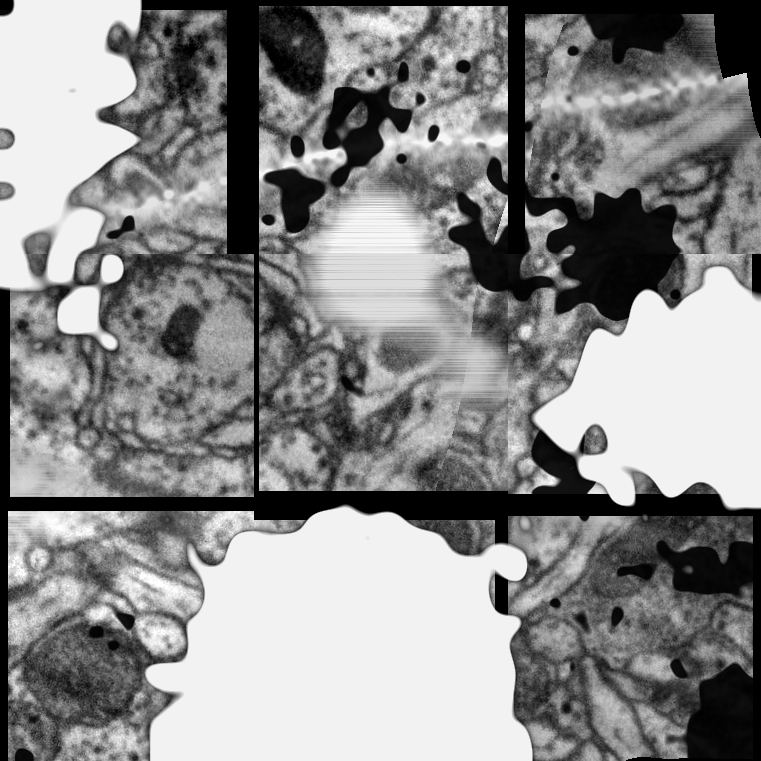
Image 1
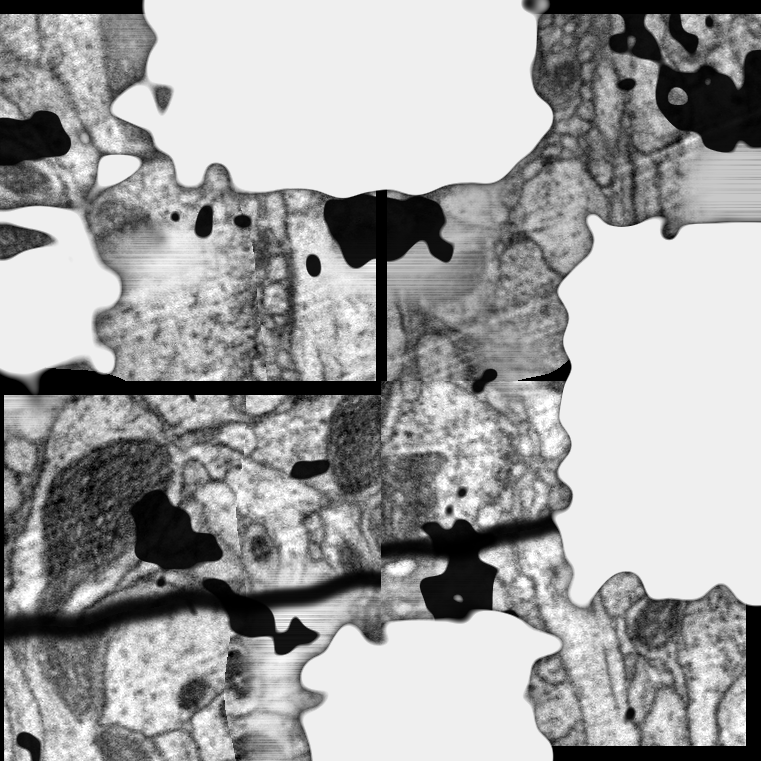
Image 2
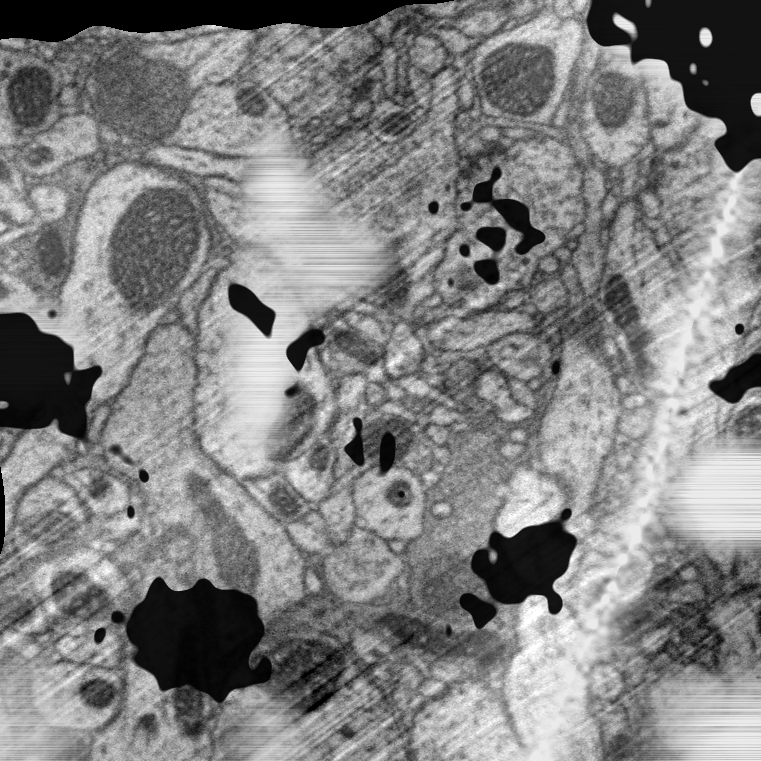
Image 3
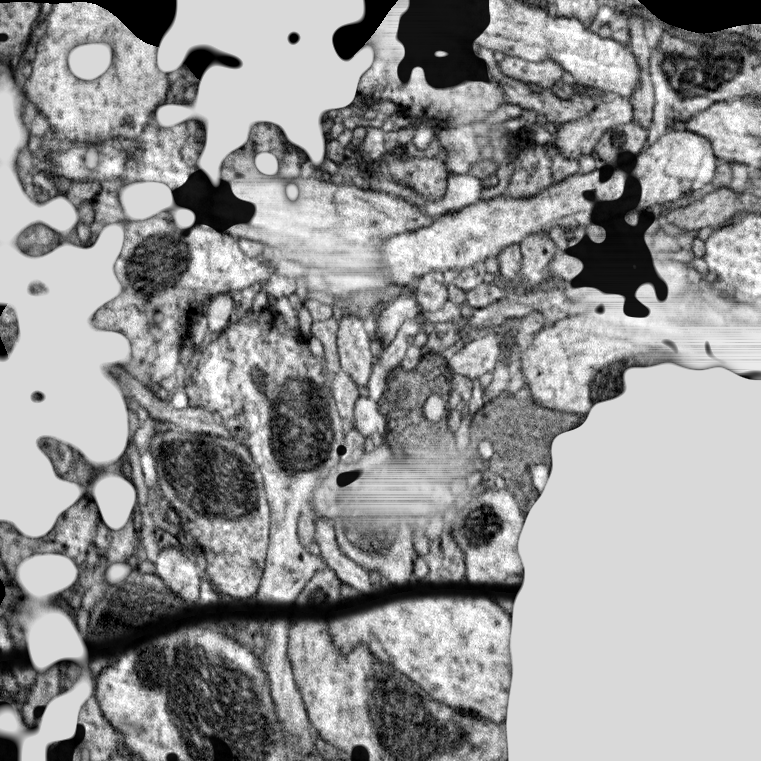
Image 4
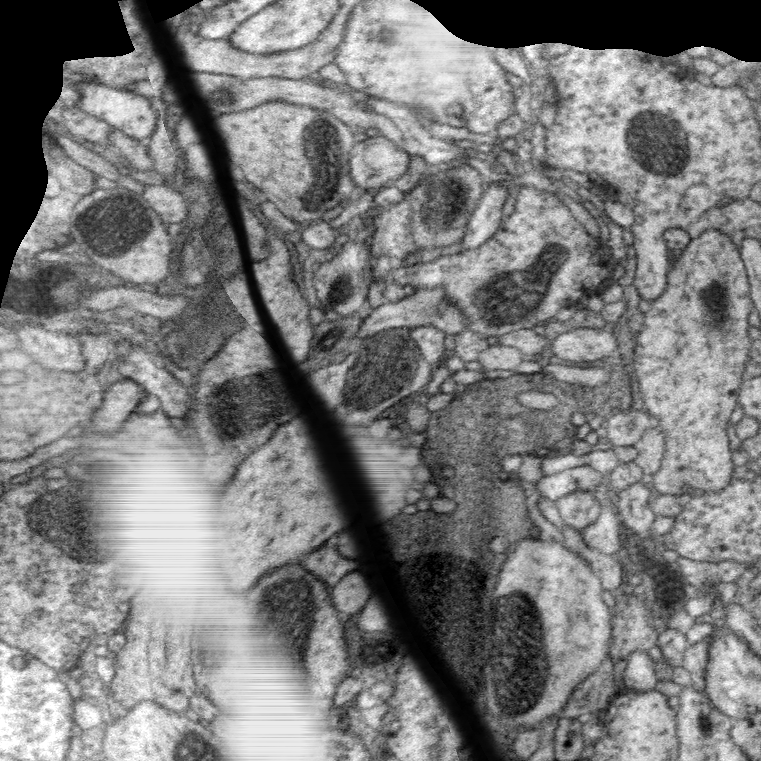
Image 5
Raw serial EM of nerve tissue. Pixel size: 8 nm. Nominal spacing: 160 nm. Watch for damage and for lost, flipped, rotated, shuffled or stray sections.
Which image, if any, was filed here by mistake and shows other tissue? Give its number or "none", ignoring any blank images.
1

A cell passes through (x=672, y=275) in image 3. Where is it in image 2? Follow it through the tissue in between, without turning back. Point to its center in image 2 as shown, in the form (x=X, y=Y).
(x=551, y=543)

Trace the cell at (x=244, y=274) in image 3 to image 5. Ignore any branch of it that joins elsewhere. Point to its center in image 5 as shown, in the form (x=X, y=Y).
(x=308, y=485)

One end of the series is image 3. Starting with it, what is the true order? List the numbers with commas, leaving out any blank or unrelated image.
3, 2, 4, 5

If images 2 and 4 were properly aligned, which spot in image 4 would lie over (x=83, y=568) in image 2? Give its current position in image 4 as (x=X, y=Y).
(x=281, y=735)

